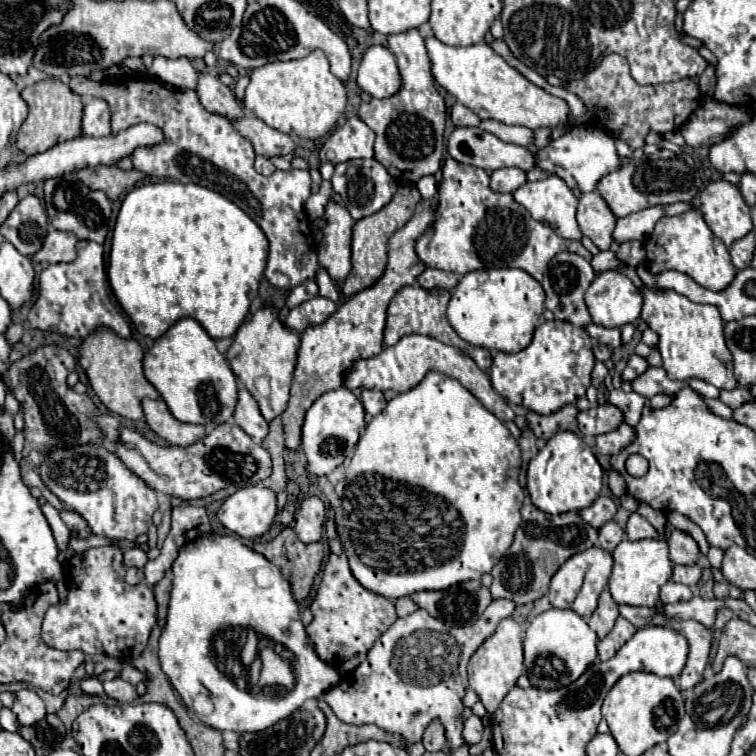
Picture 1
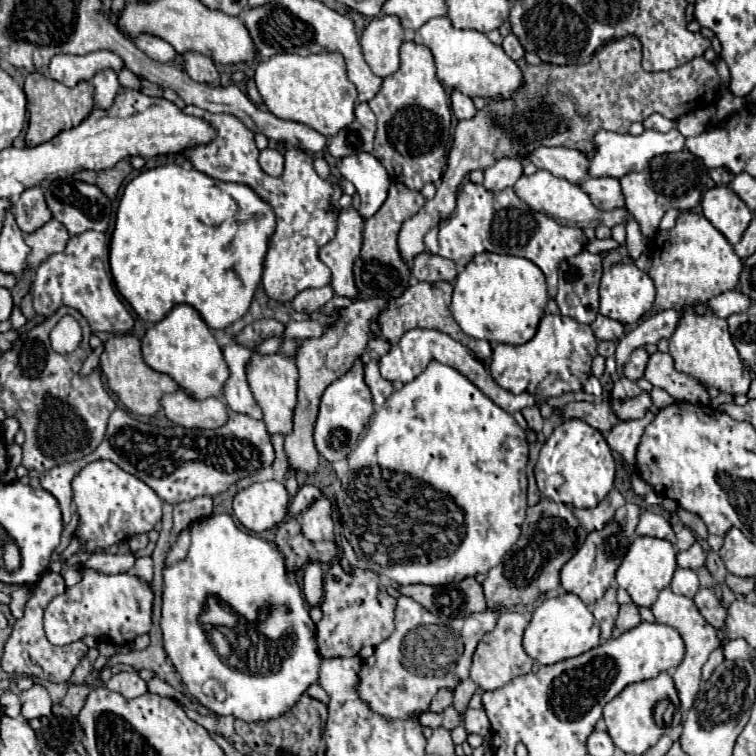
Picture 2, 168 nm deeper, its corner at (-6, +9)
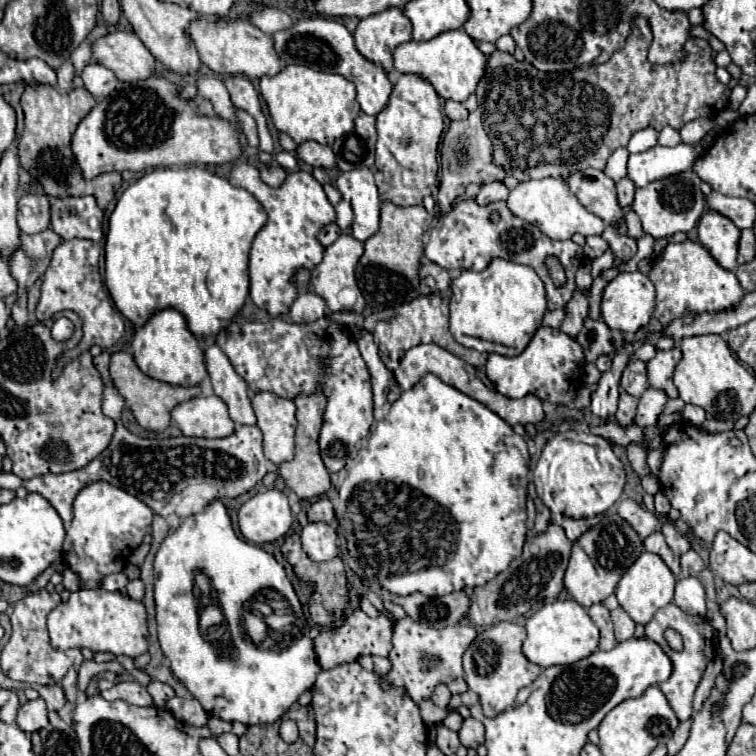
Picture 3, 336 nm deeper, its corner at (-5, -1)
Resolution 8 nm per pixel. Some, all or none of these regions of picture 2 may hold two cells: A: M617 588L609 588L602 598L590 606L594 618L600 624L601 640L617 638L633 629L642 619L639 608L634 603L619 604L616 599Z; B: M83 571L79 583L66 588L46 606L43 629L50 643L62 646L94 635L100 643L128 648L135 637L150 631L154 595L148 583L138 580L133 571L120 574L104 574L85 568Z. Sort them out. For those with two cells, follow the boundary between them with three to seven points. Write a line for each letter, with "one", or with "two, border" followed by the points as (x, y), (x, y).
A: two, border (619, 604), (617, 617), (611, 632), (612, 637)
B: one

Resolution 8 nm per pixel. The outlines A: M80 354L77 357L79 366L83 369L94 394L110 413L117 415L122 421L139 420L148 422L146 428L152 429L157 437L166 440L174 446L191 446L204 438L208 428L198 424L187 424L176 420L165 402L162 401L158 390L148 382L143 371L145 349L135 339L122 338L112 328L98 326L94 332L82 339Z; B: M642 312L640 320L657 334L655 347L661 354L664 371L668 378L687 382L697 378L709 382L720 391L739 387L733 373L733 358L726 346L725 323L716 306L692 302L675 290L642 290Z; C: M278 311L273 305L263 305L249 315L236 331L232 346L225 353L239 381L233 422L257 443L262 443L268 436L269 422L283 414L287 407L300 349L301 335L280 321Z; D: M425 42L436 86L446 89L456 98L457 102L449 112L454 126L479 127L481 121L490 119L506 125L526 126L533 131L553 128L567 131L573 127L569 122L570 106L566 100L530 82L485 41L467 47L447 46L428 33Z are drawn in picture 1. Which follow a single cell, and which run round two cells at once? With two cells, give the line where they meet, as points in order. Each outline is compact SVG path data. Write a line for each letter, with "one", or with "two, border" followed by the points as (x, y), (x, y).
A: two, border (160, 398), (151, 399), (145, 397), (140, 402), (143, 419)
B: one
C: two, border (239, 383), (253, 397), (263, 417), (268, 422)
D: two, border (457, 102), (459, 101), (466, 105), (481, 120)

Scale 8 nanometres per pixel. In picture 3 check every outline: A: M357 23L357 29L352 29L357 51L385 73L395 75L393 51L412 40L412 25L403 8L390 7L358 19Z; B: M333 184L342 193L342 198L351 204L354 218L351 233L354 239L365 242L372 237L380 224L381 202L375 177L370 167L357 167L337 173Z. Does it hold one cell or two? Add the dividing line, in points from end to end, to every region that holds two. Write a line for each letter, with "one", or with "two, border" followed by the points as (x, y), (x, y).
A: one
B: one

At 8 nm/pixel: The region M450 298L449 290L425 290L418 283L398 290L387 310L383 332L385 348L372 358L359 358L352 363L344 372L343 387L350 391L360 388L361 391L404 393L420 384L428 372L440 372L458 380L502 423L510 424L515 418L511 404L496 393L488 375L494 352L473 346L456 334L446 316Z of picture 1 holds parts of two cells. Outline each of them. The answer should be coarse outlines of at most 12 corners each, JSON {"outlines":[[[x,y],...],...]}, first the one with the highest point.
{"outlines":[[[418,283],[388,306],[384,345],[407,334],[455,346],[484,373],[494,352],[456,334],[446,316],[451,292]],[[407,334],[345,370],[343,387],[404,393],[430,371],[458,380],[502,423],[489,375],[455,346]]]}

